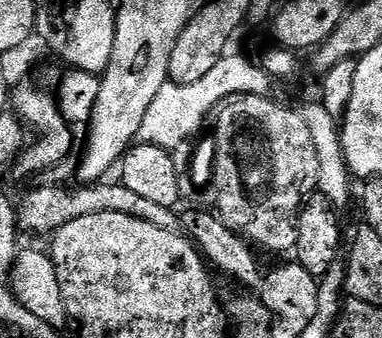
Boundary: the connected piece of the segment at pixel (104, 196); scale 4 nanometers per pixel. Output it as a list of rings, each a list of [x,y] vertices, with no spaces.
[[[122,181],[108,183],[89,183],[87,185],[39,185],[24,200],[18,203],[18,227],[21,232],[33,231],[36,235],[51,236],[62,225],[70,225],[70,221],[78,221],[78,217],[90,217],[90,213],[126,213],[126,217],[138,217],[150,221],[150,225],[158,225],[158,229],[177,230],[182,219],[173,208],[158,205],[143,199],[138,193],[126,189]]]

